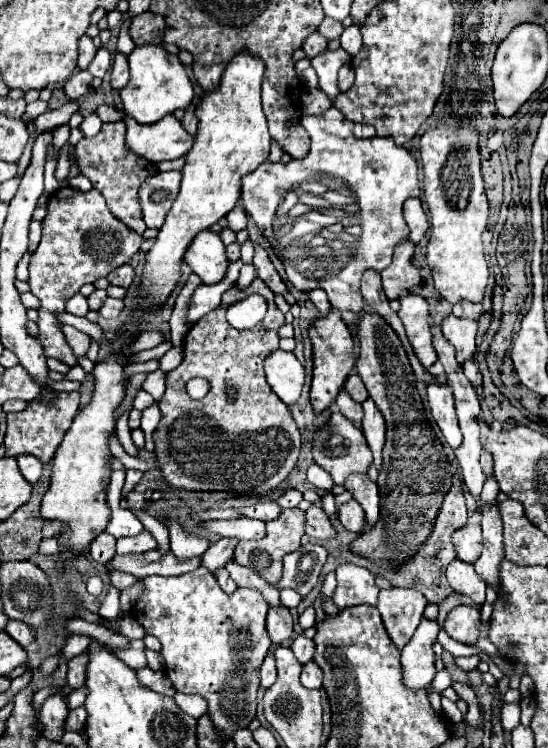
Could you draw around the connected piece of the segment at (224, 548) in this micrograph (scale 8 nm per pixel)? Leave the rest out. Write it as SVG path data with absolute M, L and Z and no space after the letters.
M220 538L218 542L214 542L202 556L202 566L206 566L210 572L222 568L234 554L238 540L232 538Z

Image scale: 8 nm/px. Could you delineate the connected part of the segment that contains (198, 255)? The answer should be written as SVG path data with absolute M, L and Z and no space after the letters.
M204 230L186 250L186 264L204 280L204 284L218 284L228 272L226 246L216 232Z

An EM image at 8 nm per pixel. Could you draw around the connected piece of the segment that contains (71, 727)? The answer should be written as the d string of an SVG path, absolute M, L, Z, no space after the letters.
M84 706L69 711L65 722L65 731L80 732L85 727L87 716Z

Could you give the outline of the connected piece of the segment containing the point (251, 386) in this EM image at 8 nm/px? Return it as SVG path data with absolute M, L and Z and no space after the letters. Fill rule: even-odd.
M256 278L246 290L238 290L236 286L230 288L222 296L220 310L222 312L218 314L204 316L190 328L184 340L184 362L166 376L166 392L158 402L162 418L158 428L154 430L156 460L162 470L162 476L174 488L190 492L232 492L246 496L262 496L262 492L274 490L282 480L288 478L300 454L300 430L290 414L290 408L284 402L280 402L276 394L272 394L272 388L268 386L264 374L264 358L268 358L268 354L272 354L272 350L278 348L278 328L284 326L284 314L276 308L272 290L268 290L268 286L260 278ZM250 294L264 296L268 302L268 312L262 318L262 322L252 330L236 330L228 324L224 312L230 304L236 304L238 300L244 300ZM196 376L202 376L210 382L210 392L202 400L192 400L186 392L186 382ZM228 386L234 386L238 390L236 400L228 400Z

